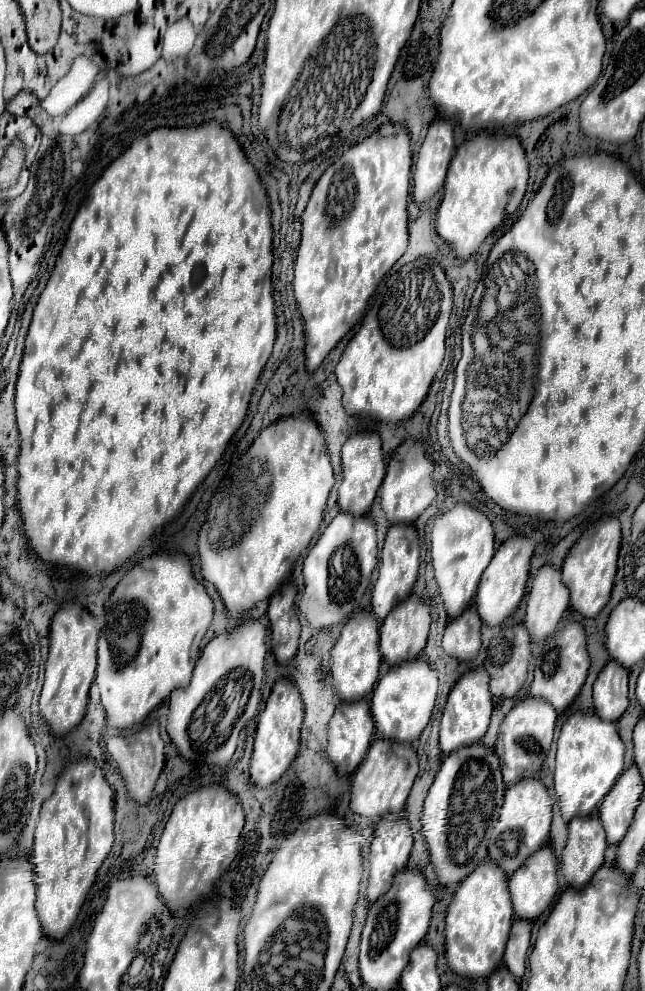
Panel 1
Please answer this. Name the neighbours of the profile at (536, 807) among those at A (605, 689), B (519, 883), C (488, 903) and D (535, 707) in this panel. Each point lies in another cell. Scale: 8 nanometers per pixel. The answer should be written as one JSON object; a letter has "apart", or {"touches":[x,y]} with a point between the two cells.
{"A":"apart","B":{"touches":[527,858]},"C":{"touches":[500,868]},"D":{"touches":[520,779]}}

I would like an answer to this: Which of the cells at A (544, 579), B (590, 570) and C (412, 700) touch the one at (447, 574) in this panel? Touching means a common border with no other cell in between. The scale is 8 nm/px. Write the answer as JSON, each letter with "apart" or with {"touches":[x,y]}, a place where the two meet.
{"A":"apart","B":"apart","C":"apart"}

